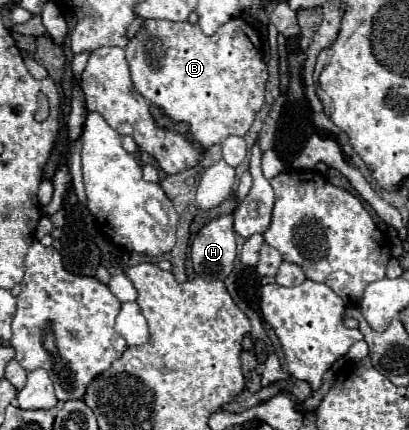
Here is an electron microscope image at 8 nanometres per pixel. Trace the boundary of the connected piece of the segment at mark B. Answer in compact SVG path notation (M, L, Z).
M244 17L230 19L214 35L204 35L202 29L198 29L198 23L146 19L132 43L126 45L126 59L134 89L160 107L170 119L188 123L192 139L204 149L222 143L230 135L246 135L256 113L264 105L268 67L262 59L262 39L254 25L250 25Z

